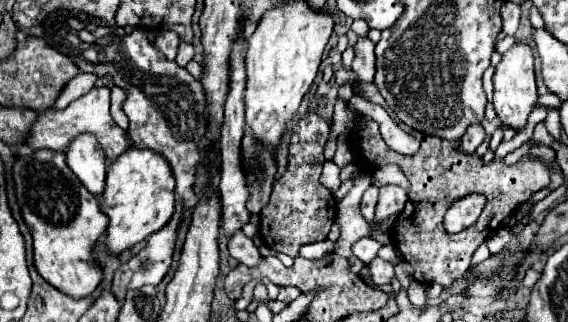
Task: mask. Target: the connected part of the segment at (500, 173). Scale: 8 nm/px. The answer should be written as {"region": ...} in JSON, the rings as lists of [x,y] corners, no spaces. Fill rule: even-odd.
{"region":[[[343,66],[335,72],[335,78],[337,78],[337,84],[345,84],[347,80],[351,80],[357,94],[361,94],[363,98],[369,98],[371,102],[377,102],[403,130],[411,132],[421,142],[419,152],[415,152],[413,156],[403,156],[403,154],[391,150],[383,142],[383,138],[379,134],[379,124],[369,120],[369,118],[367,118],[367,128],[355,130],[351,134],[353,152],[355,152],[355,158],[361,166],[369,166],[371,162],[379,162],[379,168],[381,168],[381,166],[393,162],[393,164],[399,164],[401,170],[405,172],[405,176],[409,178],[409,182],[411,182],[409,200],[415,202],[417,208],[421,208],[421,214],[419,214],[419,218],[415,218],[415,214],[407,216],[413,220],[413,228],[395,228],[393,230],[395,244],[401,250],[403,258],[407,258],[411,262],[411,266],[415,268],[413,278],[417,282],[441,284],[443,288],[449,288],[457,278],[461,278],[469,270],[471,254],[489,238],[491,232],[495,232],[503,224],[503,218],[513,214],[515,208],[521,202],[525,202],[533,192],[547,186],[547,182],[549,182],[547,170],[543,170],[543,166],[539,166],[539,162],[517,162],[513,166],[507,166],[503,160],[497,160],[497,162],[483,164],[477,154],[461,154],[459,142],[449,142],[449,140],[441,140],[435,136],[425,136],[421,132],[409,130],[412,128],[405,126],[397,118],[373,82],[359,84],[355,74],[351,70],[345,70]],[[473,192],[481,192],[487,196],[487,204],[483,208],[481,218],[469,230],[463,230],[459,234],[449,234],[443,228],[445,212],[449,210],[449,206],[455,200],[463,198],[467,194],[473,194]]]}

